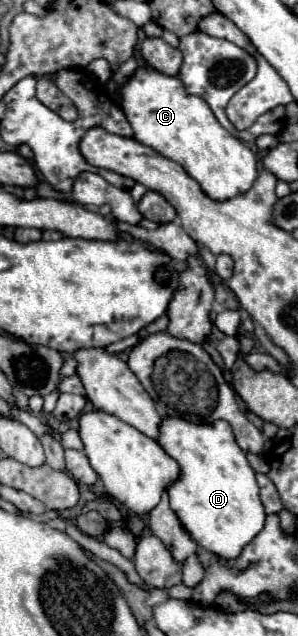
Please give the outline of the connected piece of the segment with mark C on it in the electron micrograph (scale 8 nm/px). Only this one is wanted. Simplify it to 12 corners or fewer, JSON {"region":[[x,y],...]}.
{"region":[[143,65],[121,97],[135,139],[211,199],[257,179],[257,155],[177,77]]}

